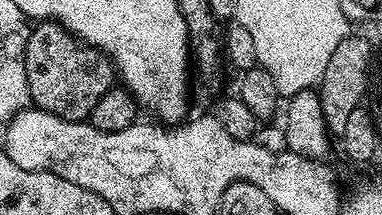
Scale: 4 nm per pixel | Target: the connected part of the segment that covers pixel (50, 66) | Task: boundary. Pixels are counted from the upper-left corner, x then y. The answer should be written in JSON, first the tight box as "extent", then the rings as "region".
{"extent":[24,20,116,122],"region":[[[53,20],[39,21],[31,29],[24,52],[24,72],[28,76],[31,103],[52,116],[60,116],[73,122],[87,121],[92,108],[96,108],[96,100],[100,100],[100,96],[104,96],[104,92],[108,92],[116,82],[114,63],[102,51],[95,46],[87,46],[85,42],[68,33],[59,22]]]}

